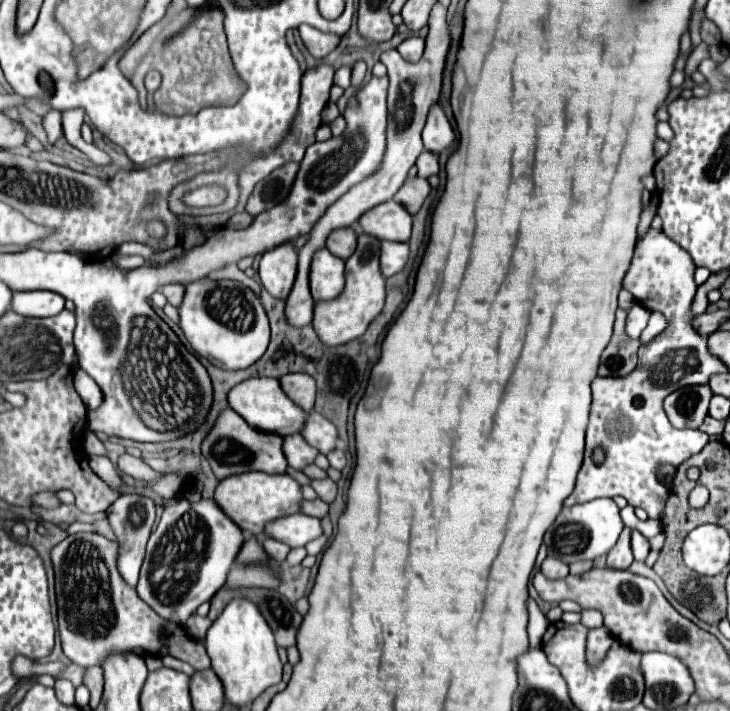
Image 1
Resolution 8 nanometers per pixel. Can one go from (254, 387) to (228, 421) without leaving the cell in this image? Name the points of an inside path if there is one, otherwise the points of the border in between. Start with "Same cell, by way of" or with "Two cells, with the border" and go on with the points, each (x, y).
Two cells, with the border (230, 409), (237, 412), (253, 428), (284, 437)

